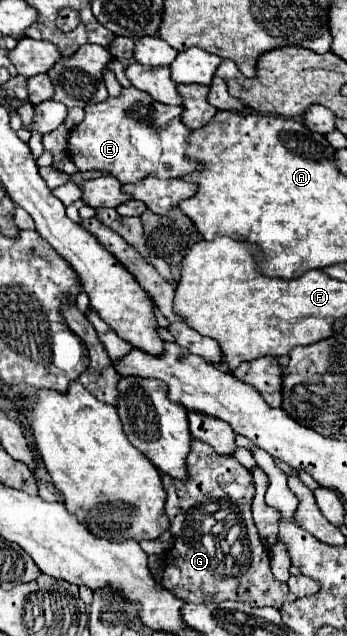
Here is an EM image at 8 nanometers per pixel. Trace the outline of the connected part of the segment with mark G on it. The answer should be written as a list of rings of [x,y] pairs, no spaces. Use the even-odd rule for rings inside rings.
[[[193,438],[187,456],[187,480],[177,480],[169,474],[161,474],[161,480],[167,492],[165,514],[169,518],[169,532],[173,534],[173,546],[169,550],[173,560],[171,564],[165,564],[161,578],[165,590],[183,602],[193,604],[241,600],[251,606],[281,608],[291,600],[287,584],[277,582],[271,574],[269,554],[265,552],[251,518],[255,486],[247,468],[243,468],[233,456],[217,454],[207,442]],[[235,544],[241,546],[239,556],[247,560],[233,558]]]

